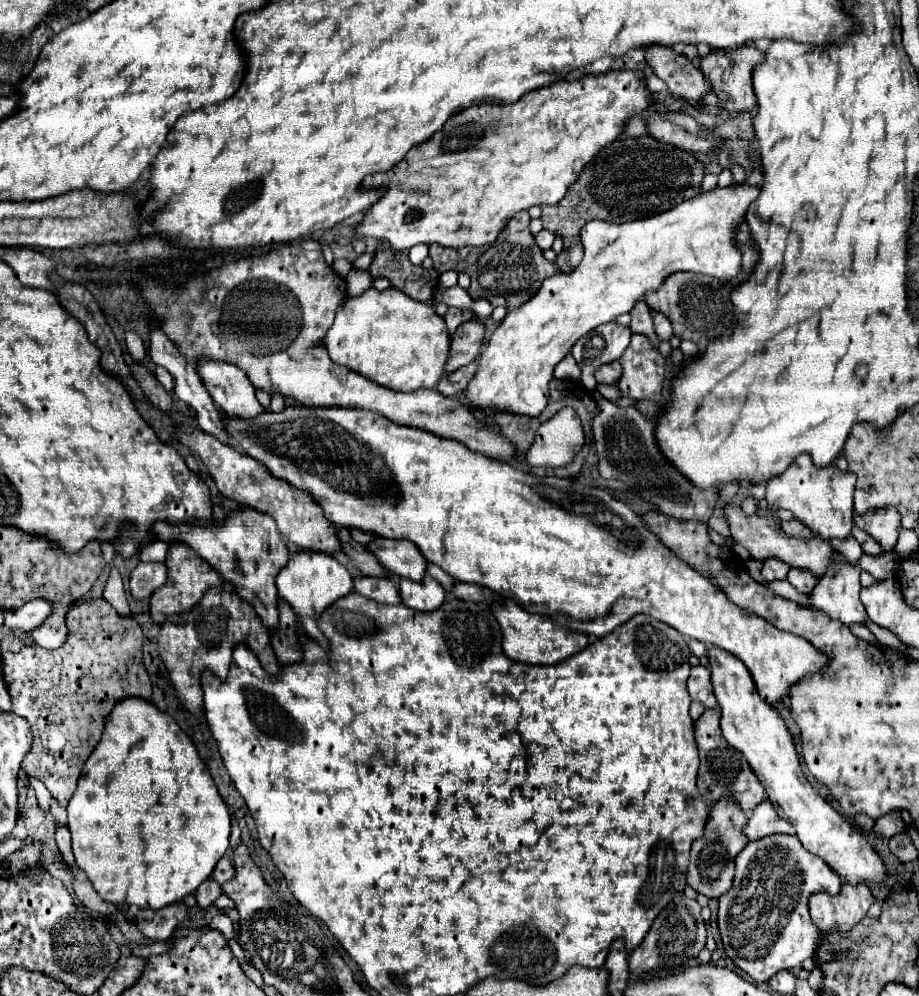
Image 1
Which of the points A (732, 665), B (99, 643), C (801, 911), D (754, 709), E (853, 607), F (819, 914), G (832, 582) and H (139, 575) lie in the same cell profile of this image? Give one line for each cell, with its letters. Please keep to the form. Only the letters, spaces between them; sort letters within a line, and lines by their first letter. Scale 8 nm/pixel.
A D
B
C
E G
F
H

